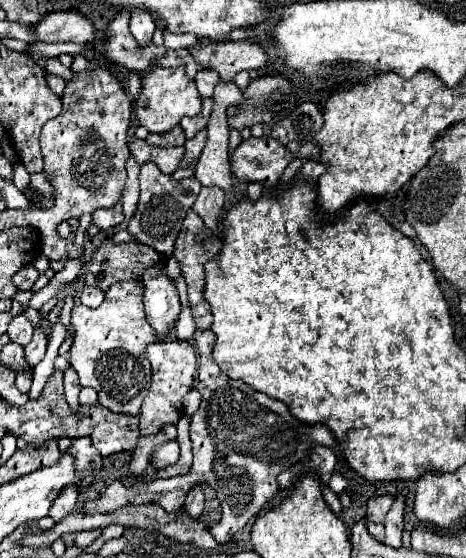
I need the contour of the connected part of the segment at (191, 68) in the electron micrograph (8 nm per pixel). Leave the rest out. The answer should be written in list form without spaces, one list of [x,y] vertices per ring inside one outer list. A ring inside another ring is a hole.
[[[181,48],[177,50],[180,54],[182,62],[184,62],[186,68],[186,75],[194,79],[197,71],[200,69],[199,65],[195,62],[194,58],[187,52],[187,49]]]

